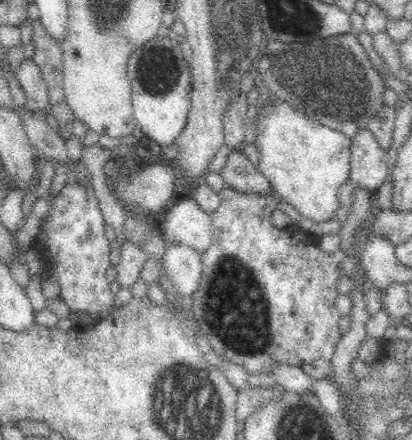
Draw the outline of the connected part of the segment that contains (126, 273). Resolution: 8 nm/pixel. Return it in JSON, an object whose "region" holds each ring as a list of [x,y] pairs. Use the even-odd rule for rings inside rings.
{"region":[[[130,241],[119,246],[119,263],[115,266],[116,280],[120,289],[130,289],[139,281],[141,269],[146,262],[146,252]]]}

